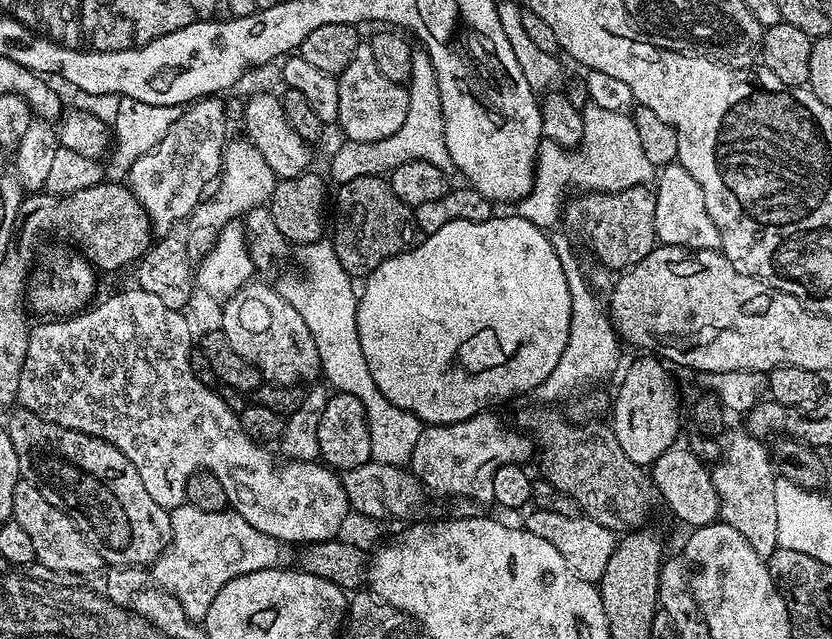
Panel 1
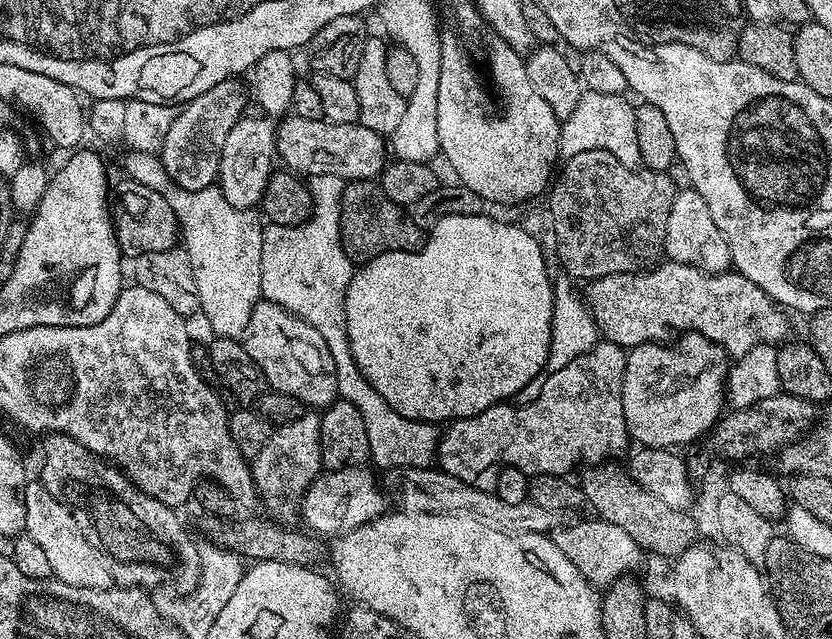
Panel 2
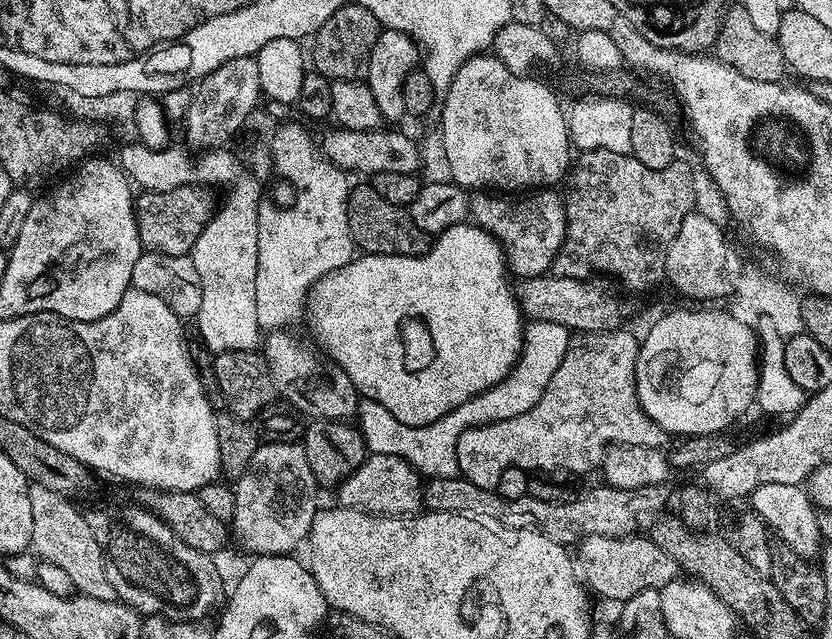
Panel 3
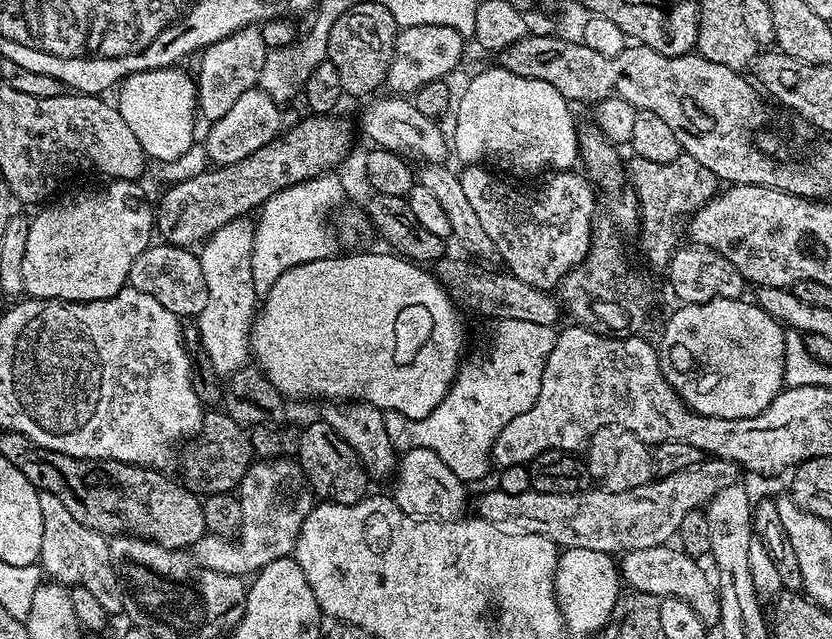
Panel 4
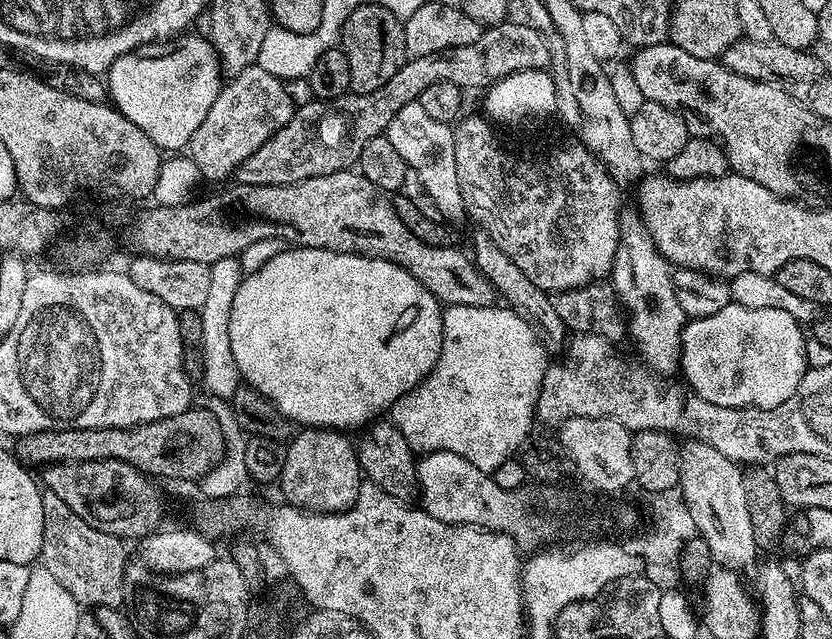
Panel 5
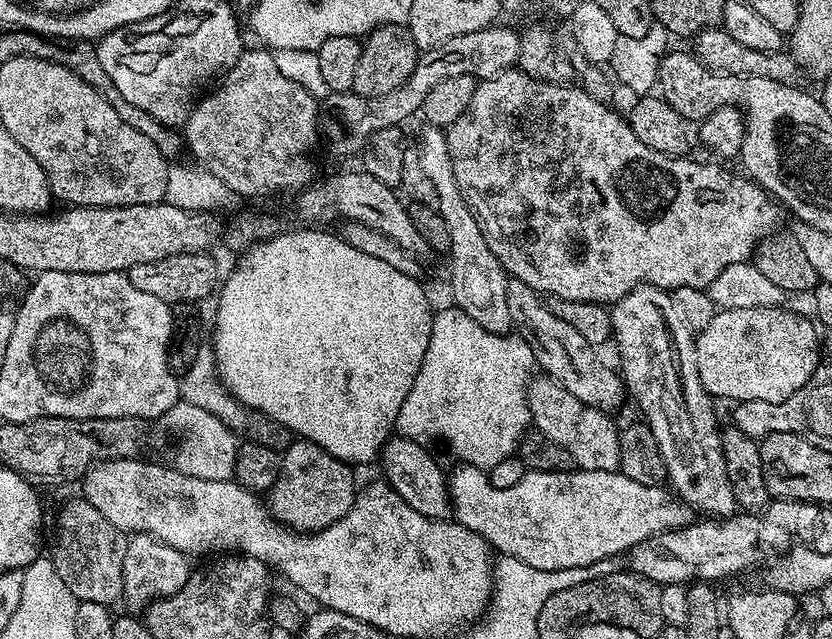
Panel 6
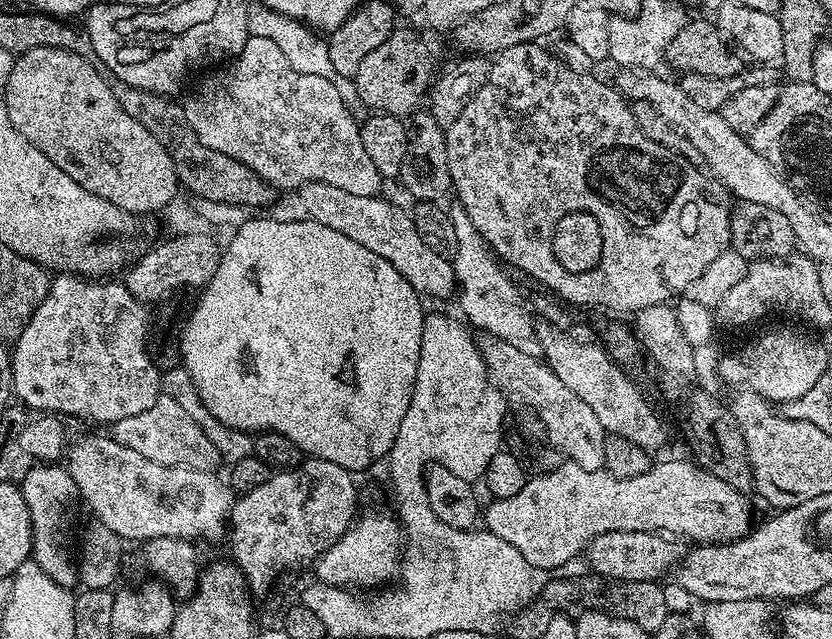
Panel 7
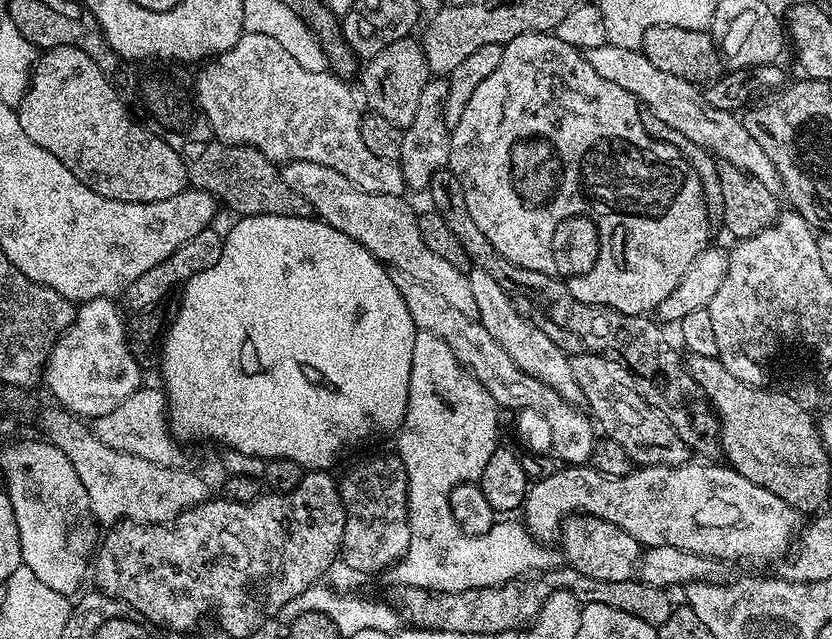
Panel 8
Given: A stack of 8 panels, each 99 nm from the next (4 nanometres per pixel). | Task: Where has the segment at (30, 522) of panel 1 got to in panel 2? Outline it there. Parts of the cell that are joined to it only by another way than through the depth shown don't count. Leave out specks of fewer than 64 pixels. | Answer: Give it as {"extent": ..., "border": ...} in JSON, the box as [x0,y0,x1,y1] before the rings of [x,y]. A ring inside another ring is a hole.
{"extent":[24,482,114,588],"border":[[[28,482],[24,485],[24,501],[26,502],[26,526],[24,532],[38,547],[46,553],[50,562],[50,570],[55,579],[66,582],[70,586],[83,588],[111,588],[114,581],[110,574],[108,560],[90,542],[86,542],[86,534],[78,530],[78,522],[74,522],[74,514],[46,486],[39,482]]]}

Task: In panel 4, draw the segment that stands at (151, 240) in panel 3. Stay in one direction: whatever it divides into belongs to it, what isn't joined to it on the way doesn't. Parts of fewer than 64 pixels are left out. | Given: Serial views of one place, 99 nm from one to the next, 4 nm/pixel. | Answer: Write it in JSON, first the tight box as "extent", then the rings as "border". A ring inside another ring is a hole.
{"extent":[155,114,352,249],"border":[[[308,114],[285,127],[266,146],[238,162],[209,166],[202,174],[171,185],[155,205],[155,231],[165,244],[191,249],[232,220],[259,209],[278,190],[336,170],[352,148],[352,124],[340,114]]]}

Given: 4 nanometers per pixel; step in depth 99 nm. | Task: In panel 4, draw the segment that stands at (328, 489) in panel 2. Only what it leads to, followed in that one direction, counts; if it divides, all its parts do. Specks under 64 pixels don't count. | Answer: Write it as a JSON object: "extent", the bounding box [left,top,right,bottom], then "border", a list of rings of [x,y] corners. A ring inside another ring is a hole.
{"extent":[392,449,468,520],"border":[[[407,449],[399,457],[392,482],[392,500],[407,516],[425,520],[454,520],[465,515],[464,503],[468,500],[465,481],[460,480],[458,474],[454,474],[454,470],[450,470],[450,466],[434,454],[434,450]]]}

